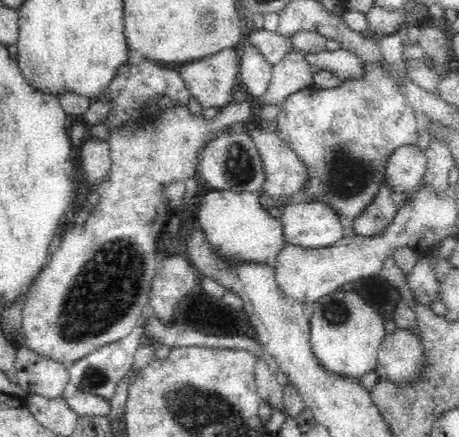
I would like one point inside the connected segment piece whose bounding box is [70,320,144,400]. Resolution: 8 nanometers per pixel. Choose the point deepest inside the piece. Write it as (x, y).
(101, 373)

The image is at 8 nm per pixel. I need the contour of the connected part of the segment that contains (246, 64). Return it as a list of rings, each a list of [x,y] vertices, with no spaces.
[[[246,40],[246,48],[242,54],[242,70],[240,82],[244,84],[248,98],[258,100],[270,86],[272,80],[272,66],[274,60],[264,60],[264,56]]]

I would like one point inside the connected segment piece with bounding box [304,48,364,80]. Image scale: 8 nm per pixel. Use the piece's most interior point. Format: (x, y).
(345, 65)

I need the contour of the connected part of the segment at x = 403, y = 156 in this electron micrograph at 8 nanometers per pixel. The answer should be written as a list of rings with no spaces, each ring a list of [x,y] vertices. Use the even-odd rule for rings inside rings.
[[[402,146],[390,158],[390,164],[386,168],[386,184],[394,196],[402,200],[406,194],[414,192],[416,186],[420,186],[426,168],[428,158],[424,152],[420,152],[418,146]]]

